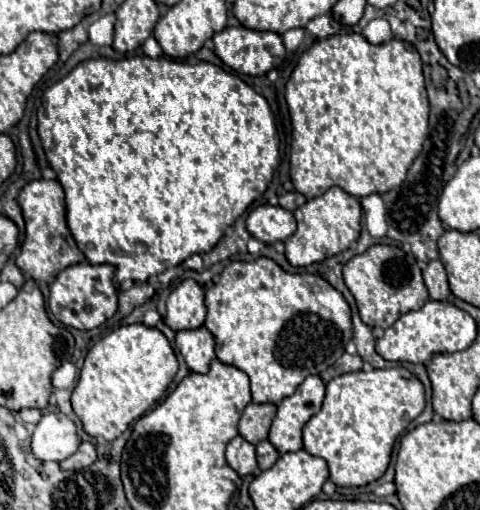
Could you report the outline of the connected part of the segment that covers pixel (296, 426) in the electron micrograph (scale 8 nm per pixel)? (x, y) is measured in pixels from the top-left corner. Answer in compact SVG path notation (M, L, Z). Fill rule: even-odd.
M308 376L292 396L278 404L268 440L280 454L302 448L302 428L320 410L324 388L326 386L318 376Z

